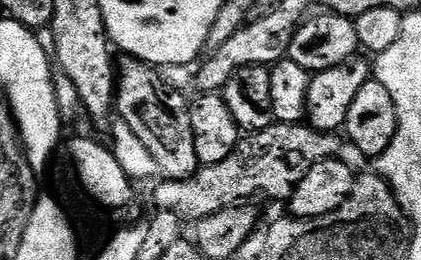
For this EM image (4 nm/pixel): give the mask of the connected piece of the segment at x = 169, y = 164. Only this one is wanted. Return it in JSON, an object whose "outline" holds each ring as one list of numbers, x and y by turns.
{"outline":[[127,59,124,62,124,65,118,66,117,69,117,88,113,98,114,112,116,114,119,112,119,117,123,120,120,122,145,147,145,150,152,156,158,172,166,180,179,181,182,177,193,176,201,164,195,147,194,133,191,130,188,98,183,98,185,96,180,90,169,85,166,76,156,66,134,59]]}

